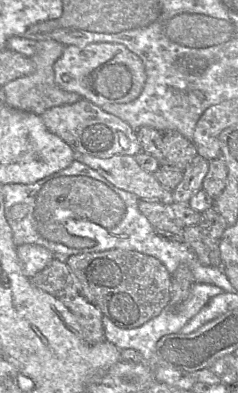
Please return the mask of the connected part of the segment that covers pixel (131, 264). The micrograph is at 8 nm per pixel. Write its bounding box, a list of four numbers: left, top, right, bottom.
[66,249,171,329]

